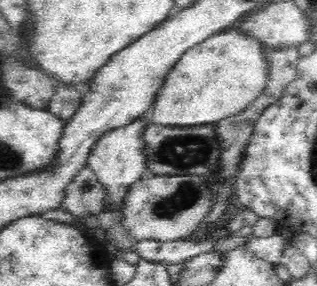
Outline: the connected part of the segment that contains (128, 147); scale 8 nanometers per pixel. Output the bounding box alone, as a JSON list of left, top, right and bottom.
[86,117,146,210]

